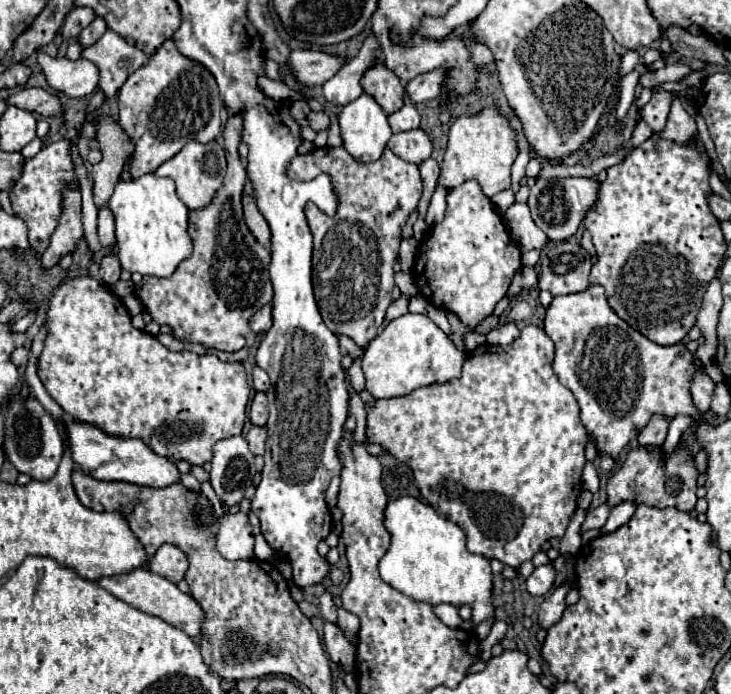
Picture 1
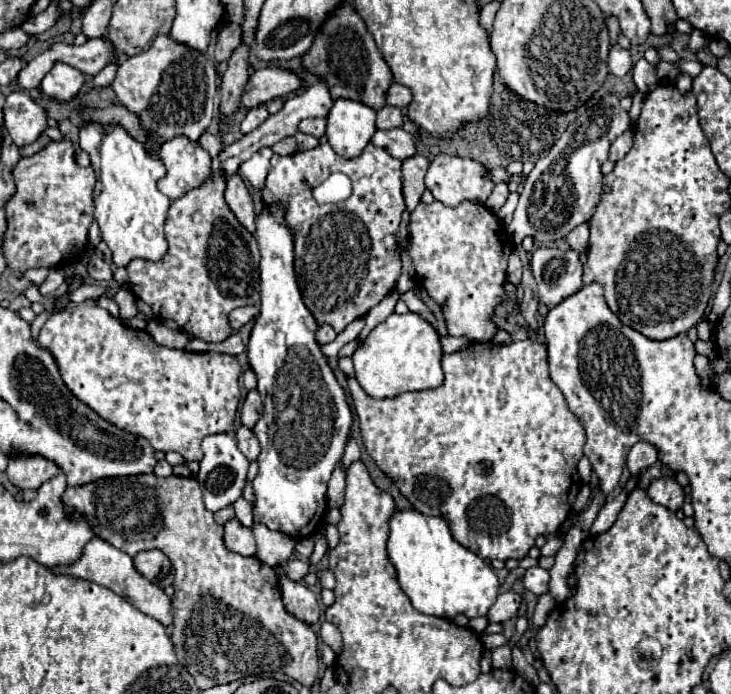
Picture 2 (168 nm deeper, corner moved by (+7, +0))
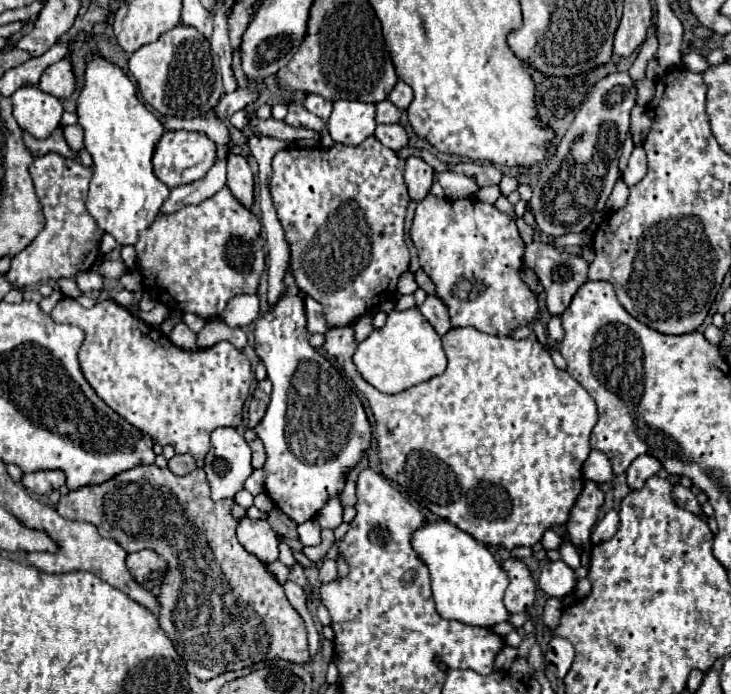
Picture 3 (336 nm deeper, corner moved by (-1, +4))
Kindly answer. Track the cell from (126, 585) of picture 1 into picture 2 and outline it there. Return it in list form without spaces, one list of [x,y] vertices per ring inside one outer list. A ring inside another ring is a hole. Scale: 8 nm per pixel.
[[[92,538],[84,550],[82,556],[68,564],[68,566],[54,566],[50,568],[50,572],[56,574],[68,574],[68,576],[76,576],[76,578],[84,578],[90,582],[96,582],[104,588],[110,588],[112,592],[116,592],[118,596],[126,598],[132,606],[136,606],[138,610],[142,610],[144,614],[152,616],[154,620],[158,620],[164,626],[172,626],[172,600],[164,594],[162,588],[154,586],[152,582],[148,582],[144,576],[140,576],[132,564],[132,558],[126,552],[120,552],[118,548],[114,548],[112,544],[104,542],[102,538]]]

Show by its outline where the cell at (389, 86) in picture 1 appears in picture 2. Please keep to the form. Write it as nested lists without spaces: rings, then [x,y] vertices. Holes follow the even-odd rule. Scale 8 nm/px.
[[[340,4],[328,20],[320,26],[312,48],[302,56],[302,64],[306,70],[312,70],[330,90],[334,100],[346,98],[362,102],[374,110],[380,110],[386,104],[386,92],[392,84],[392,72],[378,52],[372,34],[366,30],[364,20],[356,14],[352,4]]]

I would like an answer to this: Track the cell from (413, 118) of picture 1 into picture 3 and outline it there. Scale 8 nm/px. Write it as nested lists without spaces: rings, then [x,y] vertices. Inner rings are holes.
[[[390,100],[376,104],[376,122],[378,124],[396,124],[396,122],[400,122],[400,116],[402,116],[402,110],[398,106],[394,106]]]

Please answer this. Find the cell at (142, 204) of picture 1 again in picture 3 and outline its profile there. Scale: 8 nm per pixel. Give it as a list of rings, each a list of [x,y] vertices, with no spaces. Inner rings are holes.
[[[104,58],[88,62],[86,84],[76,106],[78,122],[84,128],[84,148],[94,160],[86,208],[98,226],[112,234],[120,246],[134,246],[138,234],[152,226],[170,196],[170,188],[156,178],[152,168],[152,156],[164,134],[164,126],[136,98],[130,78]]]

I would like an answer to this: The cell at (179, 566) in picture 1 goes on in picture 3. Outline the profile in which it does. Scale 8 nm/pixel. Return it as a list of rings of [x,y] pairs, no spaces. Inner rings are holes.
[[[140,550],[134,554],[128,554],[128,568],[144,588],[146,588],[146,580],[148,582],[160,580],[168,572],[166,560],[154,550]]]

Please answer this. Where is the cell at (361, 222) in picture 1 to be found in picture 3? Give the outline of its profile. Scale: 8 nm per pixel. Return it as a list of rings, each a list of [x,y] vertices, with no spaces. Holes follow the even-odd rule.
[[[370,136],[368,140],[364,140],[364,144],[360,144],[360,148],[352,148],[352,146],[344,146],[344,144],[332,144],[330,148],[286,148],[274,154],[272,158],[272,178],[270,178],[270,196],[278,214],[278,220],[286,232],[286,240],[290,244],[290,268],[296,274],[296,284],[302,288],[302,292],[314,300],[318,300],[324,306],[326,312],[326,320],[330,326],[350,326],[354,324],[364,312],[374,310],[378,304],[390,300],[392,296],[396,298],[396,284],[398,278],[408,270],[408,262],[410,262],[410,254],[408,248],[404,244],[404,216],[406,216],[406,206],[410,202],[406,184],[404,184],[404,158],[400,158],[394,150],[384,148],[380,144],[380,140],[376,140],[374,136]]]

